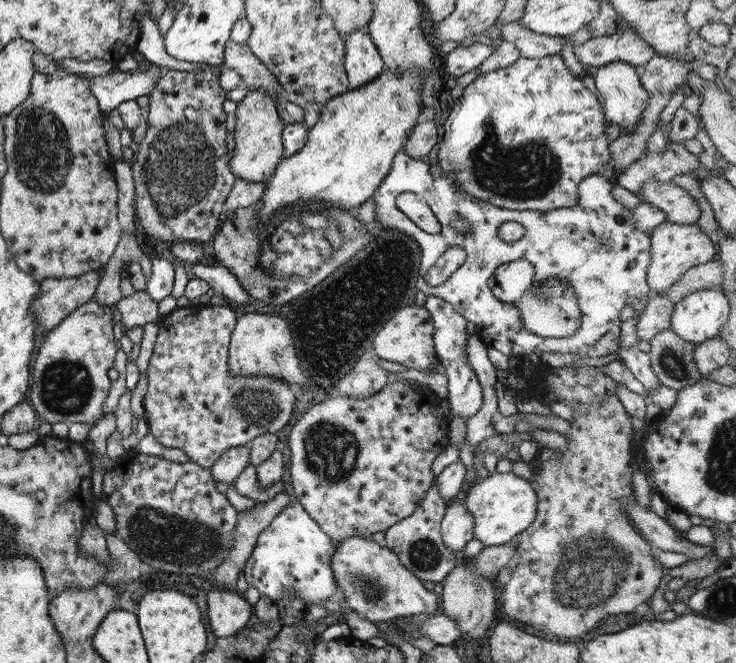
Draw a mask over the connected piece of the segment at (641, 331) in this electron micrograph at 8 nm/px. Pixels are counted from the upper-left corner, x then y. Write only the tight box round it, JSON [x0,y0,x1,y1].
[635,295,674,341]

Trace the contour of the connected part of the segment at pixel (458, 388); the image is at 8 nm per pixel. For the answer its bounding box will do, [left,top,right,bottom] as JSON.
[422,295,482,420]

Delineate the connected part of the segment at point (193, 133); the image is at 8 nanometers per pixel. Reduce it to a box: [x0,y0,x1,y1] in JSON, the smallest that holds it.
[131,66,237,243]

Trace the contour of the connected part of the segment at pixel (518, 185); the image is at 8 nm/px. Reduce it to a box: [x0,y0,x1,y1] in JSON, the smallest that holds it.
[437,53,610,211]

